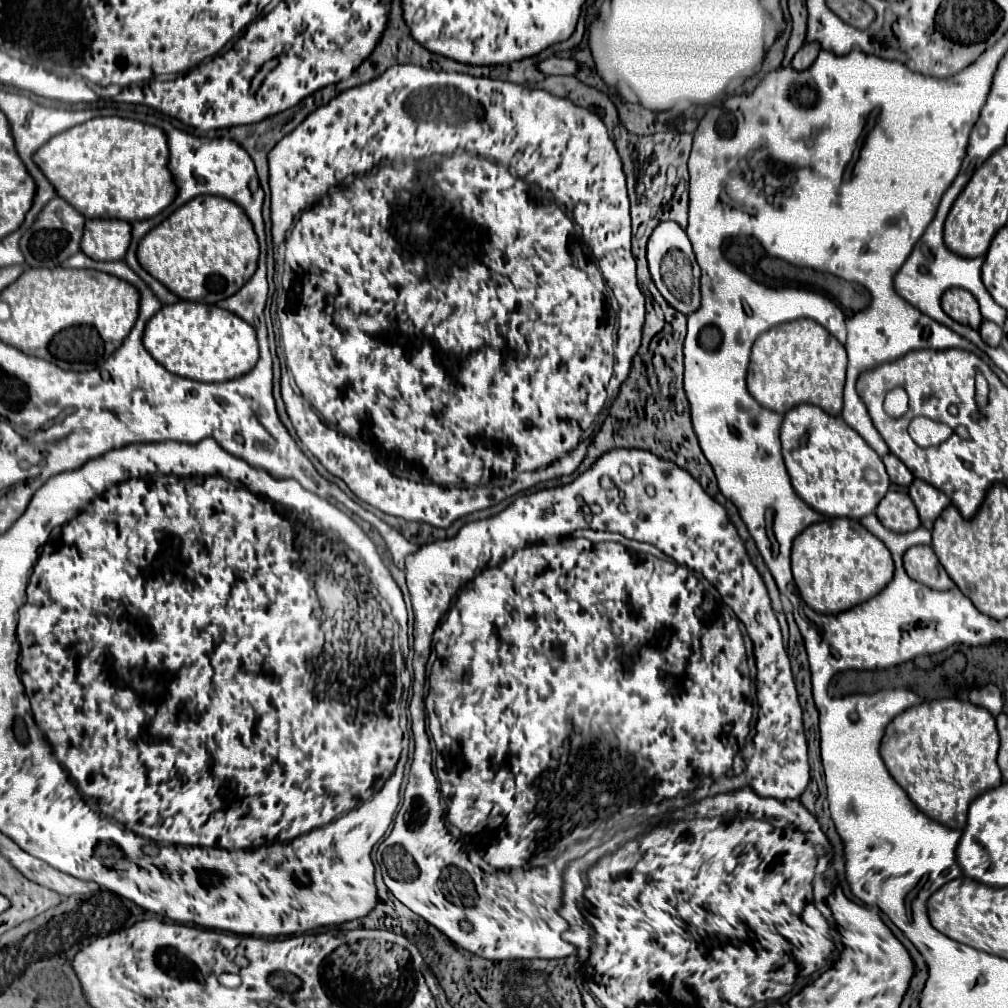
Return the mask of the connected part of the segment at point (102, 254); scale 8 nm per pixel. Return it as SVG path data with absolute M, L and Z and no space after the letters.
M91 218L85 222L81 250L93 260L123 260L129 242L129 222L107 222L107 218Z

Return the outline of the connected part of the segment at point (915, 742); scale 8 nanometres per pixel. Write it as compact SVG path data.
M959 698L921 702L895 716L881 740L881 756L911 802L929 818L963 830L969 804L983 792L1001 784L997 766L999 736L989 710Z

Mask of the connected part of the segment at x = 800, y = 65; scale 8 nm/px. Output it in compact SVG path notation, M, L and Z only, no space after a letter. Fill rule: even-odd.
M805 42L805 46L793 58L793 68L797 68L797 70L809 68L813 64L813 60L817 58L819 50L821 50L819 42Z

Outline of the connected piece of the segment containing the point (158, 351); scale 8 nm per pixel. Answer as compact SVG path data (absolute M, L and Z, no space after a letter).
M183 302L163 306L143 334L147 352L169 372L199 382L225 382L247 374L259 360L259 342L253 326L243 318L205 302Z

